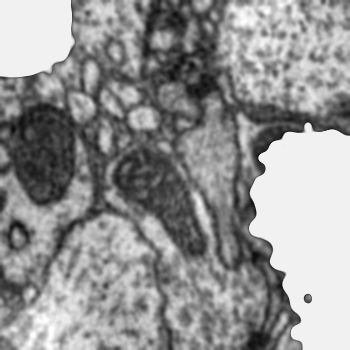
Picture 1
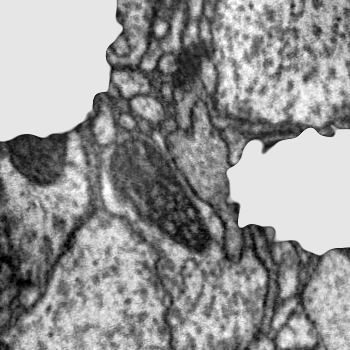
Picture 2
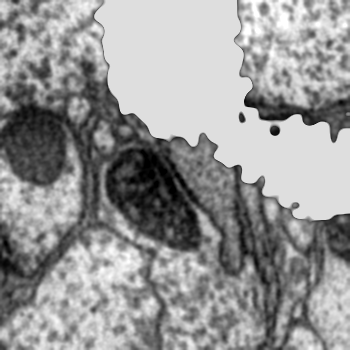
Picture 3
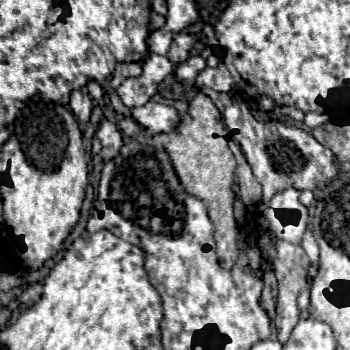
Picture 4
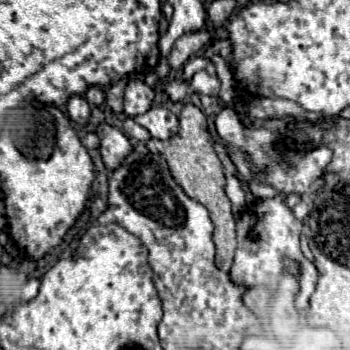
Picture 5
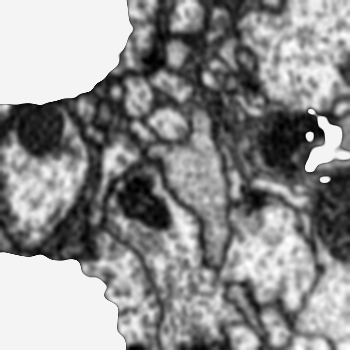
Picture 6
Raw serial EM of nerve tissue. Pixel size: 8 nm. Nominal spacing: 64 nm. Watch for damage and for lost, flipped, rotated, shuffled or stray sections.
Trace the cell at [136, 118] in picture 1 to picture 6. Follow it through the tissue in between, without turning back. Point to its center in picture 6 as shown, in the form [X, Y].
[171, 125]

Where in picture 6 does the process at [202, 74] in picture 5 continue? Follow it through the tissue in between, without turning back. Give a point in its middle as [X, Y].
[208, 81]

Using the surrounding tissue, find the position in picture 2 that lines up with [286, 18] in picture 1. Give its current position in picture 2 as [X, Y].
[281, 9]

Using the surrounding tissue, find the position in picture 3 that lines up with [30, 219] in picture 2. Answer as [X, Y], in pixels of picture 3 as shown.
[20, 225]

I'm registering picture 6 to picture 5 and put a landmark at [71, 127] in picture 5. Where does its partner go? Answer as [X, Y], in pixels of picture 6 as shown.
[77, 128]

